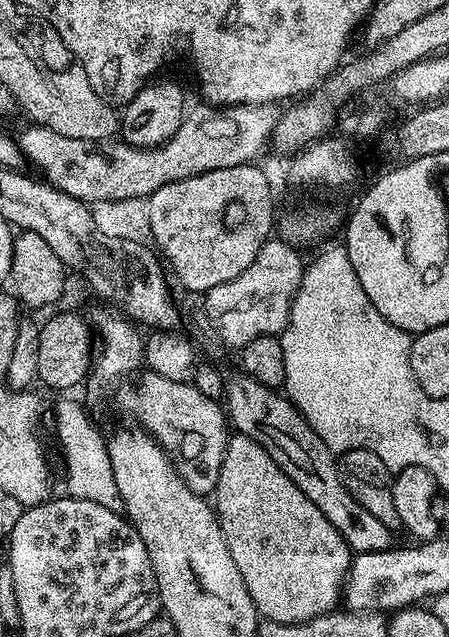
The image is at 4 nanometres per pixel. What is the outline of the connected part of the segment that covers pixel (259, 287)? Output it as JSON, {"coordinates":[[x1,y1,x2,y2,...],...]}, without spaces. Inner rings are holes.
{"coordinates":[[273,236,268,239,266,244,262,244,254,264,250,264,250,268,246,268,246,272,234,276,234,280,226,280,226,284,218,284,206,291,203,295,204,310,208,313,213,328,220,333,220,338,226,345,239,348,250,344,250,340,258,340,258,336,283,334,296,289,300,286,304,275,306,262,305,259,300,259,300,254,301,251,297,247,289,246,288,243,281,242,279,237]]}

